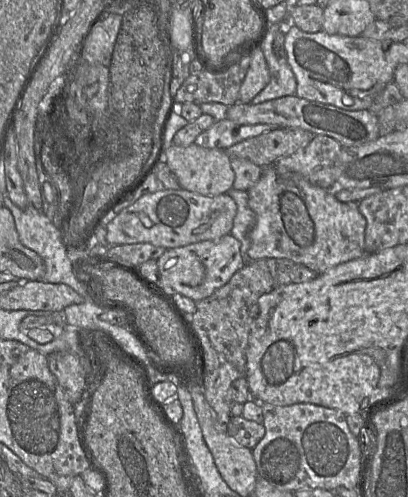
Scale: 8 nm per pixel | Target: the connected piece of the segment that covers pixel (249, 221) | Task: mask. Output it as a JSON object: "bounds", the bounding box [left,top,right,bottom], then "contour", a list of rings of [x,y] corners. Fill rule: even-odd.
{"bounds":[228,188,256,265],"contour":[[[232,188],[228,194],[235,200],[238,208],[231,234],[241,243],[240,251],[246,265],[253,261],[248,256],[248,250],[250,248],[249,231],[256,223],[256,214],[249,207],[248,191]]]}

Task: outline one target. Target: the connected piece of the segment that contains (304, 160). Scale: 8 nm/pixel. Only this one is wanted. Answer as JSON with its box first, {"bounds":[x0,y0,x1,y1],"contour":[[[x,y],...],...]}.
{"bounds":[273,135,342,191],"contour":[[[314,135],[308,145],[278,159],[273,166],[278,172],[298,173],[311,184],[333,191],[335,162],[342,148],[337,140],[329,136]]]}

